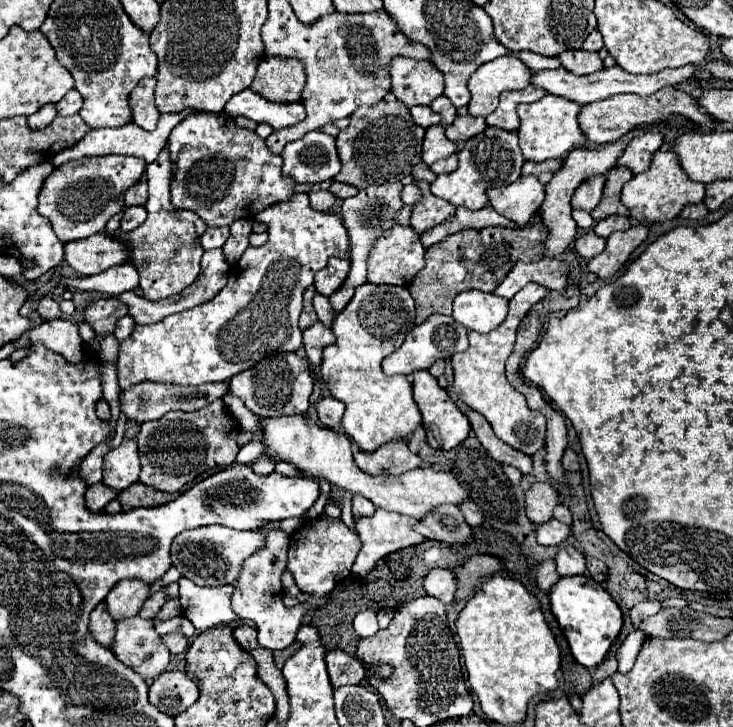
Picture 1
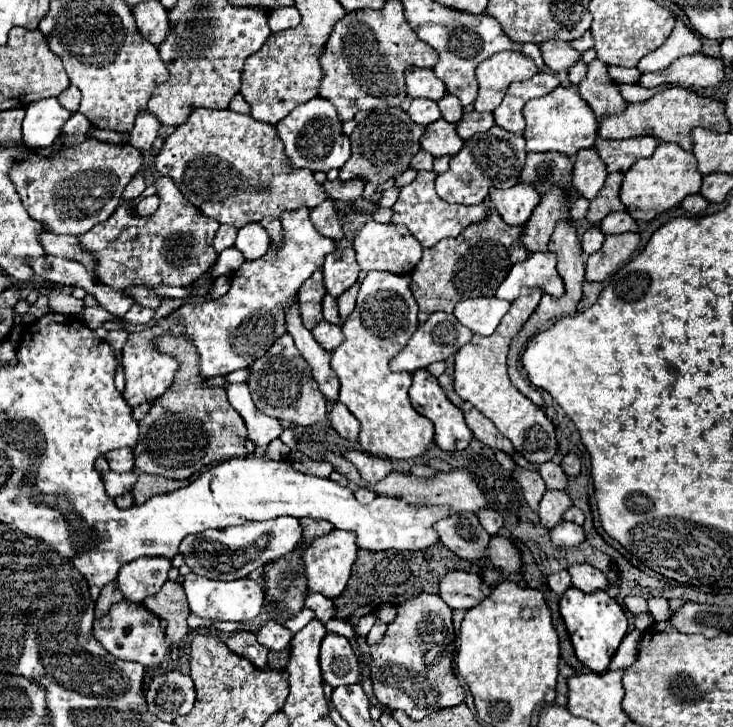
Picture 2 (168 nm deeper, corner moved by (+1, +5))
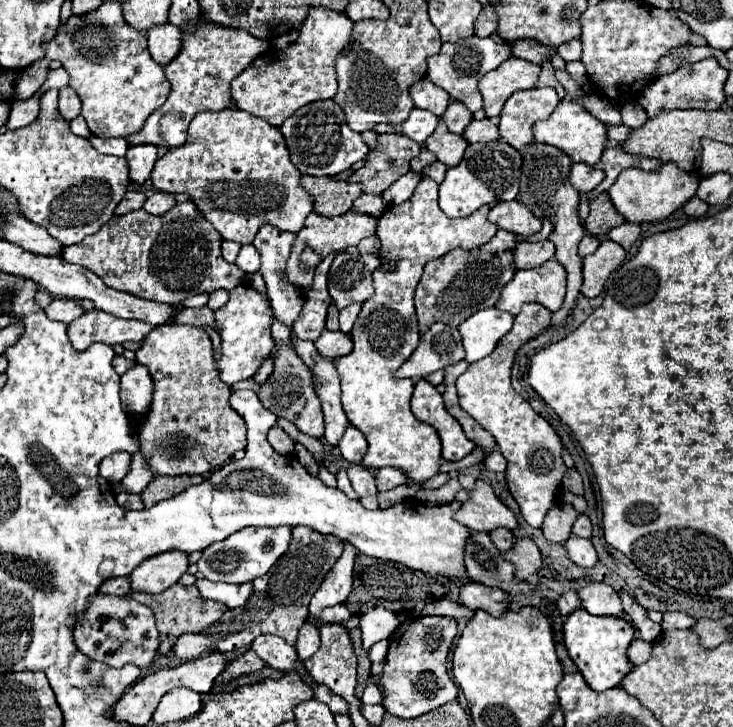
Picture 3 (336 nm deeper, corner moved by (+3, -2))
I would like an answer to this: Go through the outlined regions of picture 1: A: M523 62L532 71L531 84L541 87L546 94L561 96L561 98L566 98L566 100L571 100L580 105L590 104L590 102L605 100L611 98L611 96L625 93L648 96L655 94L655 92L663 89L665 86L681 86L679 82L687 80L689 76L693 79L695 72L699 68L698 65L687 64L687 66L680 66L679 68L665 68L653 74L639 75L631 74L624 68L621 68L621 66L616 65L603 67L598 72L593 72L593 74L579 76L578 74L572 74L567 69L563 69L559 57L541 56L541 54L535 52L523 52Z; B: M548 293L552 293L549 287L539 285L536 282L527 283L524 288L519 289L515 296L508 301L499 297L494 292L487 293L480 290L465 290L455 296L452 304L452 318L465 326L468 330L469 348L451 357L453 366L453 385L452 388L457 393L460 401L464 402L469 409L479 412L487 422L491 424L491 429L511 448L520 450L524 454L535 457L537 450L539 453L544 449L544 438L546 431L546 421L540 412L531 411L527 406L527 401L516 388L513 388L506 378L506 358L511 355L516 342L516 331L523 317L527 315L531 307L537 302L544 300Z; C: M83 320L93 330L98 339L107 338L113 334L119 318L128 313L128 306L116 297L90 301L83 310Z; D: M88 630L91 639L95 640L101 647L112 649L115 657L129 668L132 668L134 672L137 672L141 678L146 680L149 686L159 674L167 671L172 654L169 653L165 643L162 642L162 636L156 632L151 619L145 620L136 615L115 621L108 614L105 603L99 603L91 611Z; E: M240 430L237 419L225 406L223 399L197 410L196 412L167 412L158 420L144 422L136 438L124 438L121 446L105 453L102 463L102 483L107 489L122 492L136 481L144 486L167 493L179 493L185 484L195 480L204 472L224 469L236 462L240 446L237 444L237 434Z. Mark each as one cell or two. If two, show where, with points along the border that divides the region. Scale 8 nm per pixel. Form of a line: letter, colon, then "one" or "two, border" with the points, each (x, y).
A: two, border (561, 67), (539, 69), (532, 72)
B: two, border (508, 301), (506, 315), (494, 329), (484, 333), (475, 330), (468, 331)
C: one
D: two, border (116, 621), (114, 639), (111, 642), (112, 648)
E: two, border (136, 438), (135, 445), (140, 463), (139, 480)

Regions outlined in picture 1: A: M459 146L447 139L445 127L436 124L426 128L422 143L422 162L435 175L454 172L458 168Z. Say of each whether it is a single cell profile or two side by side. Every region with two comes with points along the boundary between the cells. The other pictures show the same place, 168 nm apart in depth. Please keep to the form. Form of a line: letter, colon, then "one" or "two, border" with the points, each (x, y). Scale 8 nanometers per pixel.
A: two, border (457, 153), (453, 152), (447, 157), (438, 159), (429, 166)

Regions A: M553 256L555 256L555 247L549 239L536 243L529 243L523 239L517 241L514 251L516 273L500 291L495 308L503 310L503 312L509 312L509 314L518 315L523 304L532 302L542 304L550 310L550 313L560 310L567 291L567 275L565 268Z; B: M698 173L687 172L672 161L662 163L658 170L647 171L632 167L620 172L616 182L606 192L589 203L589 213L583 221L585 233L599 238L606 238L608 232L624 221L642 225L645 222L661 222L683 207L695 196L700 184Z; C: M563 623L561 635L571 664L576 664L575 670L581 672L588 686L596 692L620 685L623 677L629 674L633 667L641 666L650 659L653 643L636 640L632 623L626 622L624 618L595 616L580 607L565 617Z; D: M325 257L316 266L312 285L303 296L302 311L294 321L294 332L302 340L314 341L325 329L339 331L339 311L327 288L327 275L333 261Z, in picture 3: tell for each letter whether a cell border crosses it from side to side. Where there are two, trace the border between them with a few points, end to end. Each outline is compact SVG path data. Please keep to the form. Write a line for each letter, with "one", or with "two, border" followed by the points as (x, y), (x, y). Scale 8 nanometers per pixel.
A: two, border (552, 256), (537, 266), (517, 269)
B: two, border (608, 191), (607, 196), (613, 207), (625, 220)
C: two, border (634, 638), (626, 649), (627, 659), (633, 666)
D: two, border (332, 303), (326, 311), (325, 328)

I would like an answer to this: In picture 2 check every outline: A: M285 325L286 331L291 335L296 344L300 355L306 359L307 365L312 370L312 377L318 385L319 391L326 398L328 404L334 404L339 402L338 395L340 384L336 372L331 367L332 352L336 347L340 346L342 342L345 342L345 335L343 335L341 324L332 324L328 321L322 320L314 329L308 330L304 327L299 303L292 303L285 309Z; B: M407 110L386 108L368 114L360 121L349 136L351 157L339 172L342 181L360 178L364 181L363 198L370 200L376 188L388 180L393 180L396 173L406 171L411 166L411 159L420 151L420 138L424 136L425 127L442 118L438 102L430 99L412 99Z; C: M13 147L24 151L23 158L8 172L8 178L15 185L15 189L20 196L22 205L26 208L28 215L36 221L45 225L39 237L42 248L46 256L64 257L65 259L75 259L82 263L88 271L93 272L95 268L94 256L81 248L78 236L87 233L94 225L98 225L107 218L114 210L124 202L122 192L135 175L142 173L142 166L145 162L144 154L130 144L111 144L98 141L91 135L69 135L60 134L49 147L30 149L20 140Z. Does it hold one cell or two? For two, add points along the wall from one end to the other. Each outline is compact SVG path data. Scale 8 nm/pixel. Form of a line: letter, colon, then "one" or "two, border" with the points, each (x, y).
A: two, border (311, 330), (310, 332), (315, 340), (331, 352)
B: two, border (407, 110), (408, 116), (424, 128)
C: two, border (45, 228), (58, 234), (69, 234), (77, 237)

